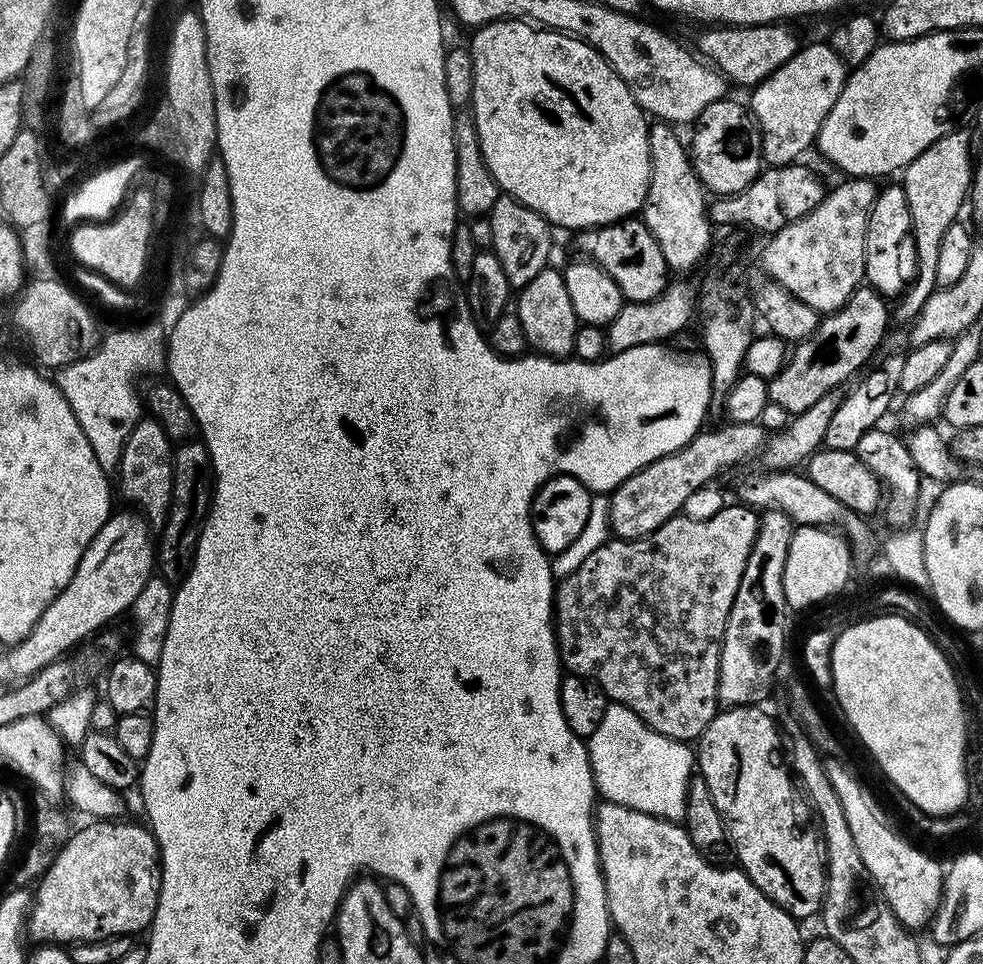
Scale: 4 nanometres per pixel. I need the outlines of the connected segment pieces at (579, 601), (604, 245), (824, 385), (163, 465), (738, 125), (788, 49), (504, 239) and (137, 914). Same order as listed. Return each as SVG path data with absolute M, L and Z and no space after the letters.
M729 503L714 518L690 518L677 514L669 518L665 524L658 526L650 535L637 540L609 538L605 544L598 546L578 570L563 577L554 588L554 627L556 645L560 651L560 662L565 673L573 676L585 676L593 680L614 704L626 706L646 726L650 726L658 734L671 740L685 742L699 741L700 735L710 726L716 717L720 699L718 698L718 670L720 669L720 644L724 640L726 622L730 618L730 606L734 606L734 594L738 594L738 582L742 582L742 570L746 570L746 558L750 558L750 550L754 546L754 538L760 529L760 516L757 509L743 503Z
M629 218L619 224L607 224L601 228L590 228L579 233L576 244L585 252L591 263L597 264L612 281L620 287L625 301L637 304L658 298L670 283L669 273L658 250L654 234L644 224L643 219Z
M857 288L856 293L842 307L821 319L814 334L799 341L791 349L788 359L768 380L769 401L782 406L792 416L801 416L810 410L810 406L814 406L814 402L818 402L818 398L822 398L822 394L847 385L853 379L851 376L856 371L859 373L869 363L867 360L879 350L884 331L888 328L888 320L890 324L888 304L889 301L875 288Z
M142 418L139 422L134 426L134 430L130 430L130 438L126 438L126 446L122 450L122 454L120 455L120 467L118 469L118 475L120 475L120 492L118 488L118 496L125 500L125 505L131 506L133 509L139 510L146 517L147 523L152 526L160 526L163 525L167 514L168 509L172 507L172 466L174 463L174 444L173 441L169 440L168 435L166 434L166 430L162 430L162 426L160 425L160 421L155 418Z
M725 98L710 102L691 125L692 165L700 183L713 197L738 195L755 182L762 171L762 137L756 118L747 107Z
M784 22L775 24L746 24L743 26L708 26L697 38L694 48L711 64L725 81L755 86L761 84L778 66L790 62L802 47L799 40Z
M500 195L498 202L494 202L491 212L486 219L490 222L490 230L494 230L490 248L496 253L498 262L506 274L509 285L513 289L525 288L544 268L549 267L548 255L552 252L553 225L549 224L542 214L522 206L522 202L513 196Z
M117 818L115 820L97 820L88 822L85 828L80 828L71 833L66 843L60 847L60 853L54 858L54 862L49 866L44 875L40 877L35 885L36 894L30 900L30 907L27 910L26 932L30 937L33 936L40 946L71 946L77 942L99 942L106 941L111 937L127 936L143 933L151 925L152 919L156 917L156 907L160 901L160 848L156 844L156 838L143 823L127 824L127 819Z

